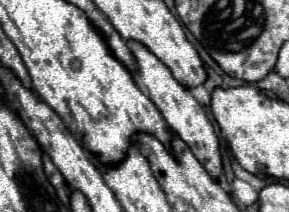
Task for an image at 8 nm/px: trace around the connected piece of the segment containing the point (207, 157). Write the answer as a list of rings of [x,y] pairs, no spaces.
[[[129,39],[127,47],[131,49],[131,55],[135,59],[137,71],[135,71],[135,81],[138,87],[157,105],[157,109],[161,111],[161,115],[165,117],[167,125],[191,147],[193,155],[197,155],[197,159],[201,161],[201,165],[213,175],[213,179],[219,177],[219,173],[223,171],[221,165],[221,155],[219,155],[219,139],[215,135],[215,129],[205,113],[205,109],[199,105],[199,101],[191,95],[191,91],[187,87],[183,87],[173,73],[169,71],[169,67],[165,67],[145,45],[141,45],[139,41]]]

